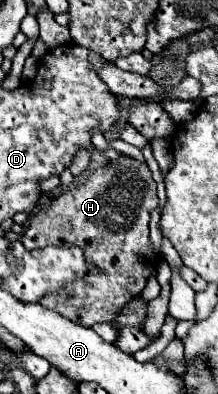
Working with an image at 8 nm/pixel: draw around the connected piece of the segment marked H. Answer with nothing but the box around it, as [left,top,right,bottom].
[20,154,158,328]

